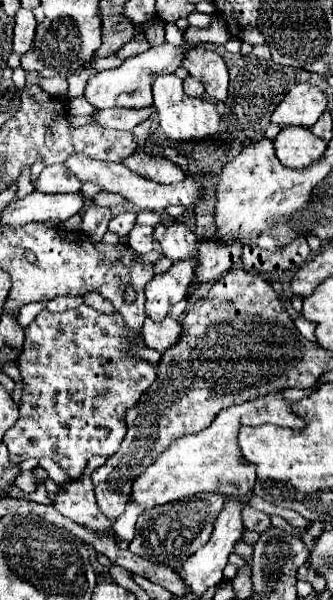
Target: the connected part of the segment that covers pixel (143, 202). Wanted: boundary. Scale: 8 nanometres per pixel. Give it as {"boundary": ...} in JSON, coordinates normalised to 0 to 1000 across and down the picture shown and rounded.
{"boundary":[[[213,257],[189,277],[225,290],[243,303],[279,303],[279,307],[297,307],[315,320],[333,320],[333,323],[357,323],[369,327],[381,337],[405,340],[417,350],[459,350],[459,353],[477,353],[477,350],[495,350],[502,343],[514,340],[592,340],[592,330],[610,317],[610,310],[586,300],[550,300],[538,307],[465,307],[453,300],[435,300],[435,297],[417,297],[417,290],[393,287],[381,277],[369,277],[363,270],[321,270],[321,267],[285,267],[285,263],[267,263],[261,257]]]}

